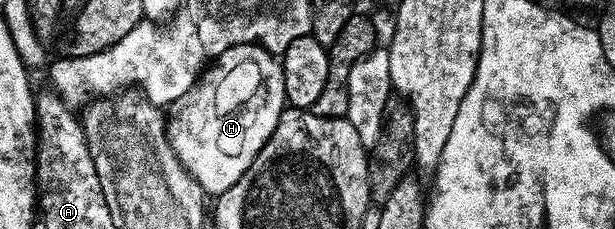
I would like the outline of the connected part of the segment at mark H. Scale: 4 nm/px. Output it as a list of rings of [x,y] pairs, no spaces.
[[[259,43],[239,44],[211,61],[196,77],[196,84],[186,90],[182,99],[171,105],[172,113],[169,111],[166,116],[168,140],[184,169],[200,183],[205,193],[219,194],[230,190],[230,186],[234,186],[234,182],[246,174],[250,162],[254,162],[270,134],[274,134],[285,107],[281,61],[260,47]]]

